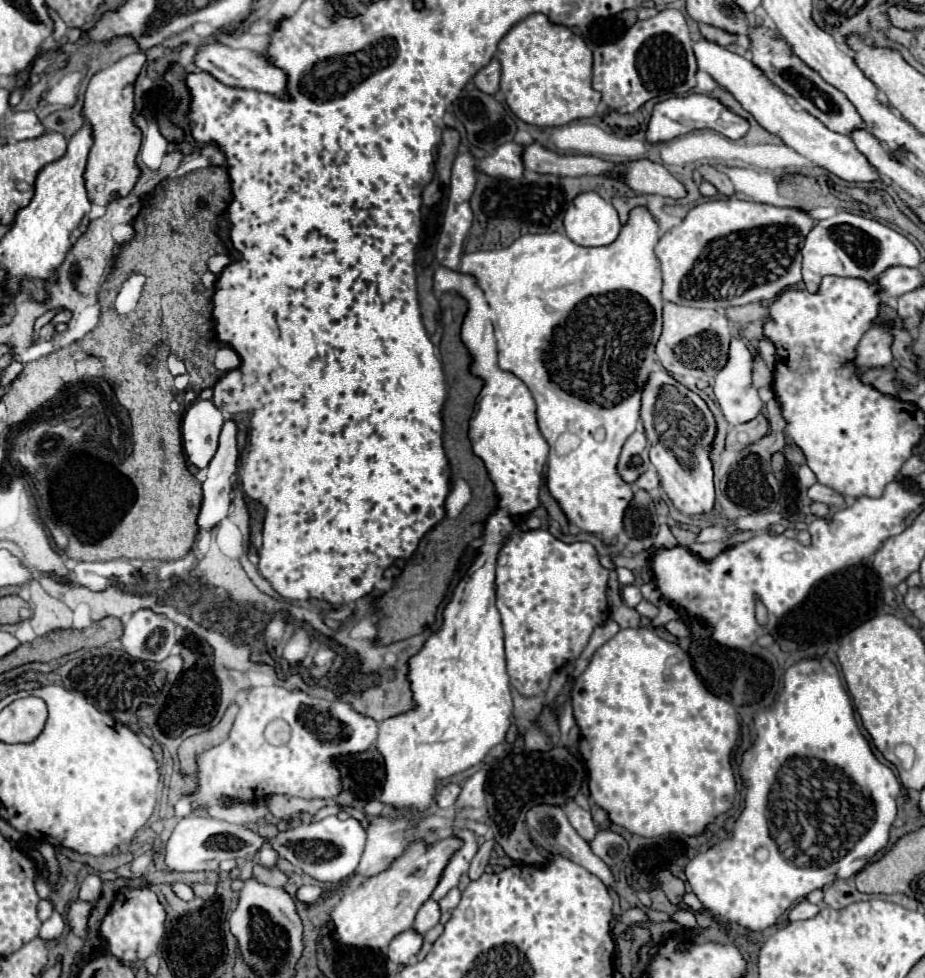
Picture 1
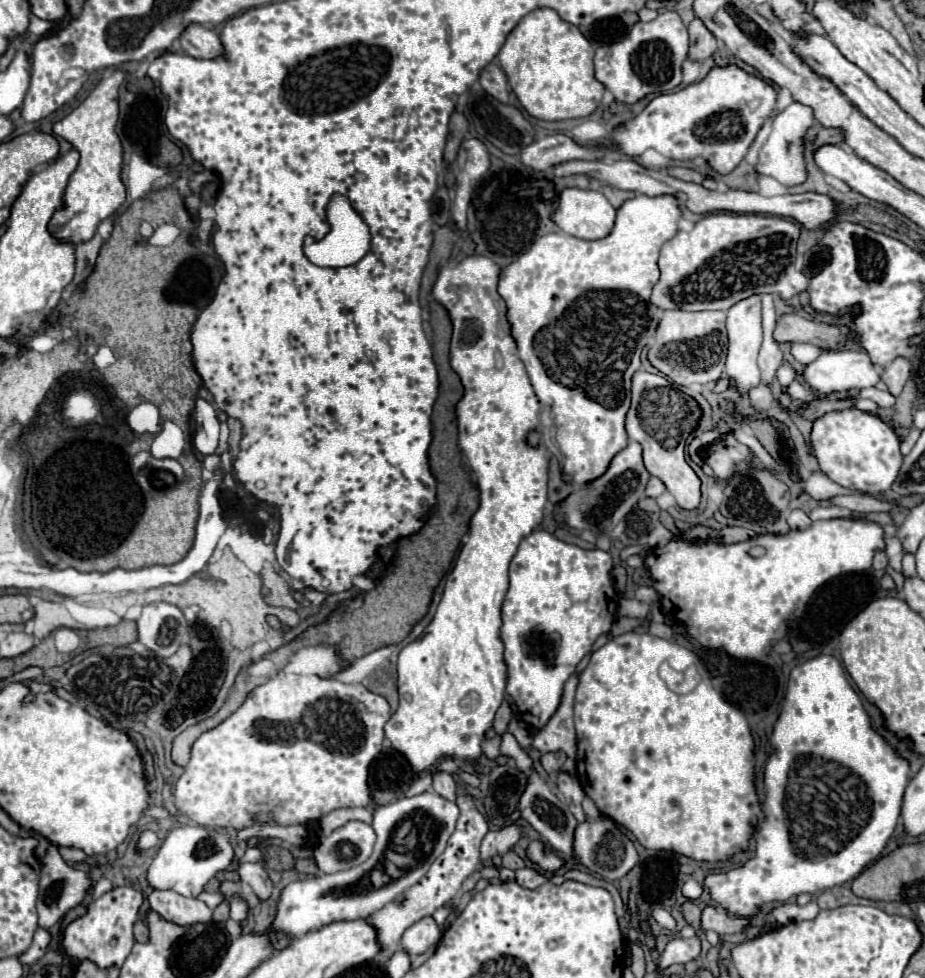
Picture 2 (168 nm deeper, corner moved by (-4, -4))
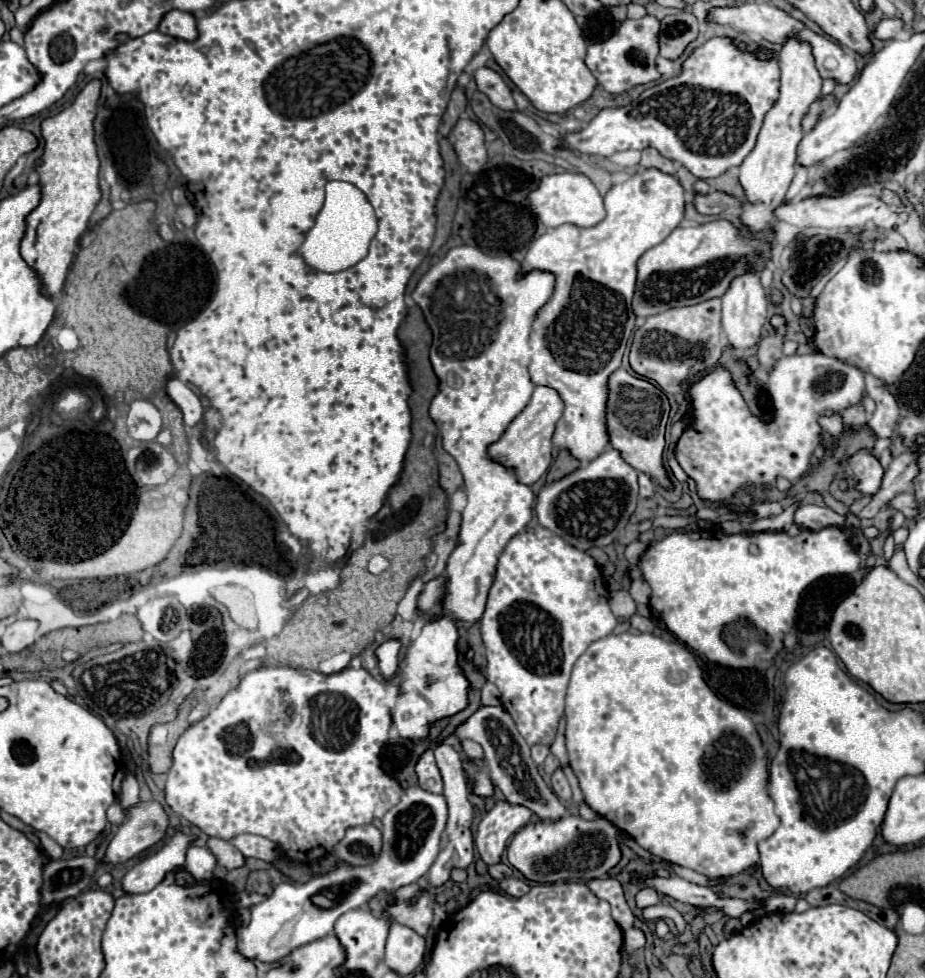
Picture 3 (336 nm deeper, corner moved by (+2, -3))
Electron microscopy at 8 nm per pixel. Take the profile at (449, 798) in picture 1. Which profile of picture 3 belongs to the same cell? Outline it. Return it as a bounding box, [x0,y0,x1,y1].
[415,751,443,793]

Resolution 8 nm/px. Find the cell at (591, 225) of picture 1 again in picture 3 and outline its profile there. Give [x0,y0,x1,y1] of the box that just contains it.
[531,173,605,227]

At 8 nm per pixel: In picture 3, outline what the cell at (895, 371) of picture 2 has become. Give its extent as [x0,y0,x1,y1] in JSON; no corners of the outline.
[865,373,899,437]

